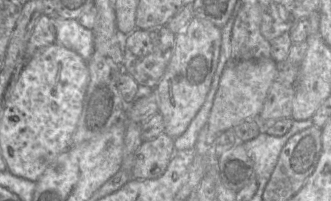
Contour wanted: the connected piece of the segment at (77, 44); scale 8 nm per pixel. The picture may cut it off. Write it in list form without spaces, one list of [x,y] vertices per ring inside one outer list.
[[[51,19],[56,30],[55,43],[75,51],[88,61],[95,51],[93,30],[83,27],[77,19]]]

